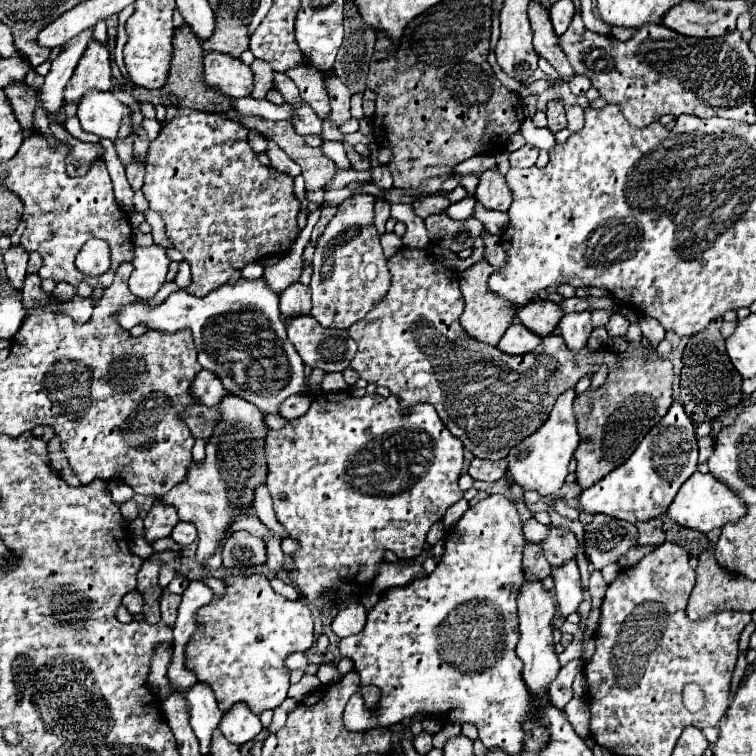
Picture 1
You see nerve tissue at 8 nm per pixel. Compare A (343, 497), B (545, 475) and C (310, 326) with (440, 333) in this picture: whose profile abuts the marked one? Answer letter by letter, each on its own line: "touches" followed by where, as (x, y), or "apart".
A: touches (437, 414)
B: touches (542, 424)
C: touches (356, 346)

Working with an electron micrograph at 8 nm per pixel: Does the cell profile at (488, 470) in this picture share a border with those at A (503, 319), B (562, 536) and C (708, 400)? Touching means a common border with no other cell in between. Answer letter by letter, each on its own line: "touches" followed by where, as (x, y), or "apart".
A: apart
B: apart
C: apart

